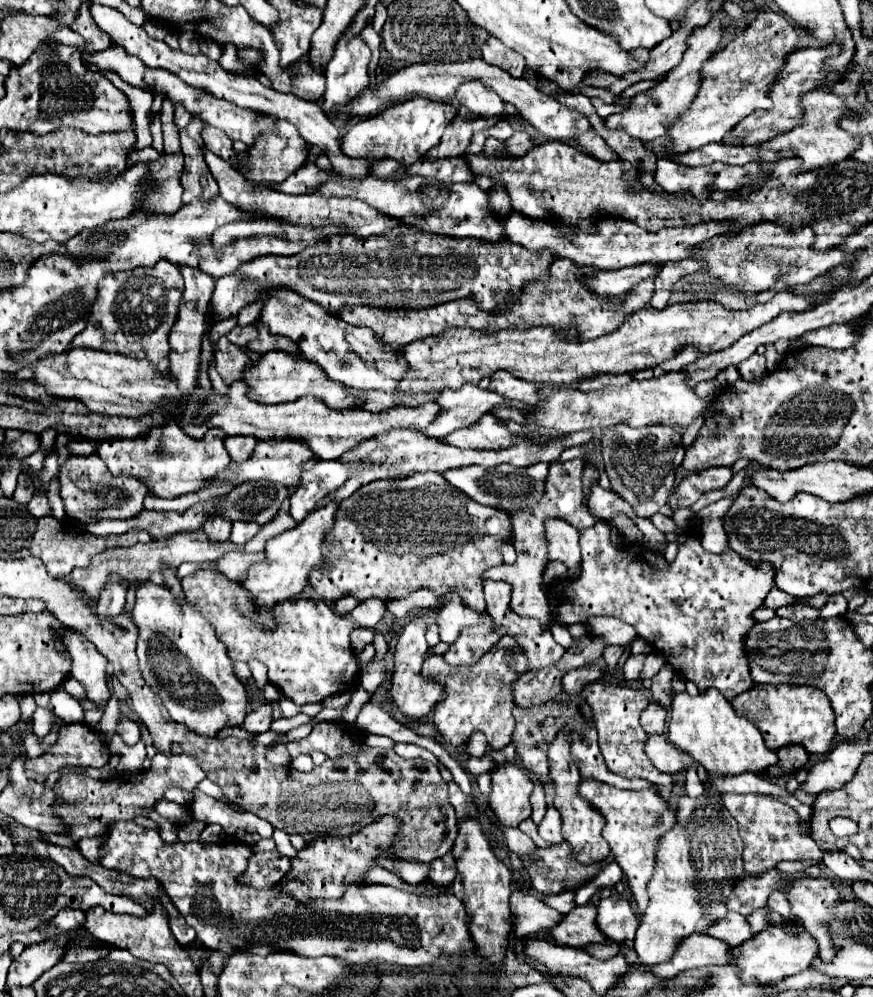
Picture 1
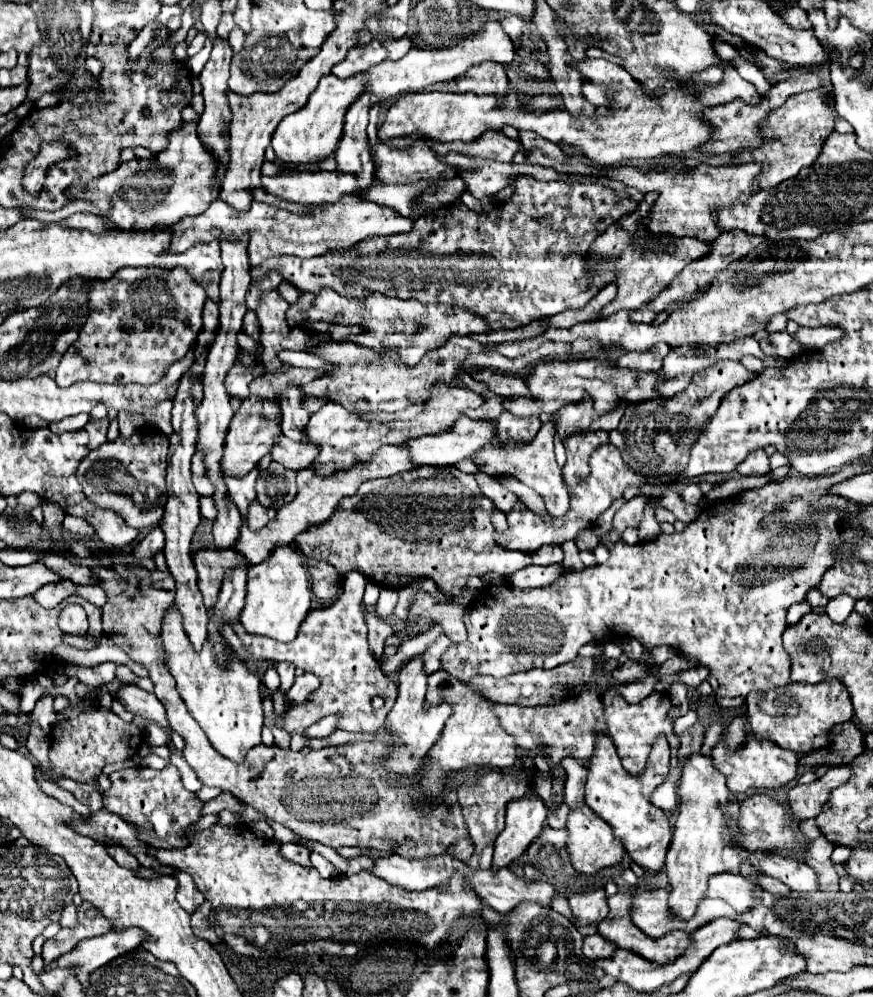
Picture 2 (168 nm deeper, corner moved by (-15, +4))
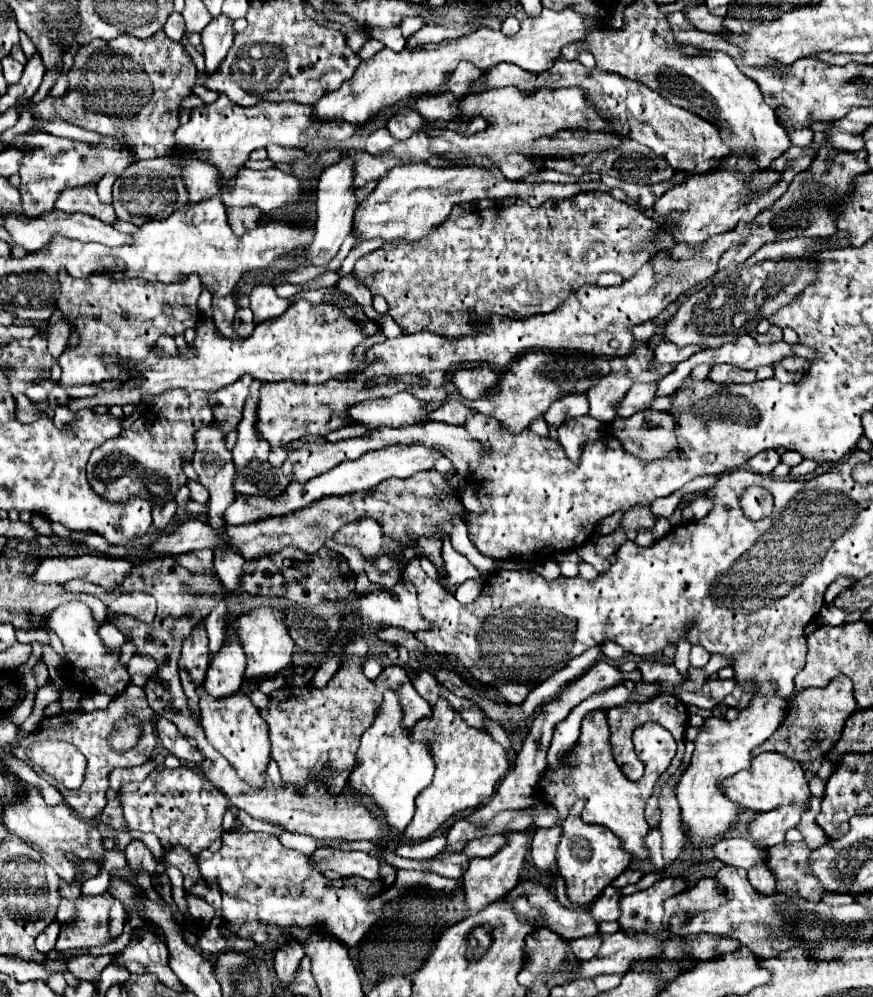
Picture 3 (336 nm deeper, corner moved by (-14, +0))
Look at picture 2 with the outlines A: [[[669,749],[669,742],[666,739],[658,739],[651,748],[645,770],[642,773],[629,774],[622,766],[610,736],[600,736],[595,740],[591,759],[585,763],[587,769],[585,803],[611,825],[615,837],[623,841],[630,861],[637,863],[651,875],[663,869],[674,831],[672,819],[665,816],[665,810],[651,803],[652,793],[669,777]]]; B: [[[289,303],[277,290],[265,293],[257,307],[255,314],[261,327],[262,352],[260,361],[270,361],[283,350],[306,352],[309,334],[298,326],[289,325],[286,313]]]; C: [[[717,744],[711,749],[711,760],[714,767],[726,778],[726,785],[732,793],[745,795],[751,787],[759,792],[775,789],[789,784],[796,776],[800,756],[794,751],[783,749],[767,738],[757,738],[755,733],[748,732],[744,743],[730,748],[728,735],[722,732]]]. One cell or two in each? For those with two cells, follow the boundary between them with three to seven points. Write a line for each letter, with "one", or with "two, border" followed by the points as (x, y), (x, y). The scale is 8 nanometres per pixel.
A: one
B: one
C: one

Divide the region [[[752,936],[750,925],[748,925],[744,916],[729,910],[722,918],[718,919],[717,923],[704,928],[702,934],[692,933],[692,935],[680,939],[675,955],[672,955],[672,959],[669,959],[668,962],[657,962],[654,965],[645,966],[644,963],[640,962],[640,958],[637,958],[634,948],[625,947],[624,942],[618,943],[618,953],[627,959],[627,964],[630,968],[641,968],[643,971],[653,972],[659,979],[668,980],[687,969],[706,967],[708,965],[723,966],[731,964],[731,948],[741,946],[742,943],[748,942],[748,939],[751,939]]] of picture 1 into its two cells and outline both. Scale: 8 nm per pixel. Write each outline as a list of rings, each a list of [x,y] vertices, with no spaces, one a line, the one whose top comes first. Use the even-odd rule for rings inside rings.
[[[731,910],[719,918],[717,923],[704,928],[702,934],[720,939],[731,948],[741,946],[753,936],[750,925],[744,916]]]
[[[692,933],[680,939],[679,947],[676,948],[672,959],[668,962],[657,962],[651,966],[645,966],[640,962],[634,948],[629,949],[624,944],[624,942],[618,943],[618,953],[627,959],[630,968],[641,968],[643,971],[653,972],[662,980],[672,979],[687,969],[731,964],[731,947],[720,939],[700,933]]]

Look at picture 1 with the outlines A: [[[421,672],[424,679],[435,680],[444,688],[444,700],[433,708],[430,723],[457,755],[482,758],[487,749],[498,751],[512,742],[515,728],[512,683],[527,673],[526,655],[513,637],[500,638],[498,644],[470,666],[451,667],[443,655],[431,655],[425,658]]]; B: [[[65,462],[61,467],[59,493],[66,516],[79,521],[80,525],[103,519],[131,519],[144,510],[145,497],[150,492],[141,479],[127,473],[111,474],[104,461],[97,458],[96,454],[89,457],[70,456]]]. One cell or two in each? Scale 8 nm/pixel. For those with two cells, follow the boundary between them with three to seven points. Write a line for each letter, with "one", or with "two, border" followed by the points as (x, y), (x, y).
A: two, border (488, 748), (483, 735), (477, 732), (468, 740), (463, 754)
B: one

